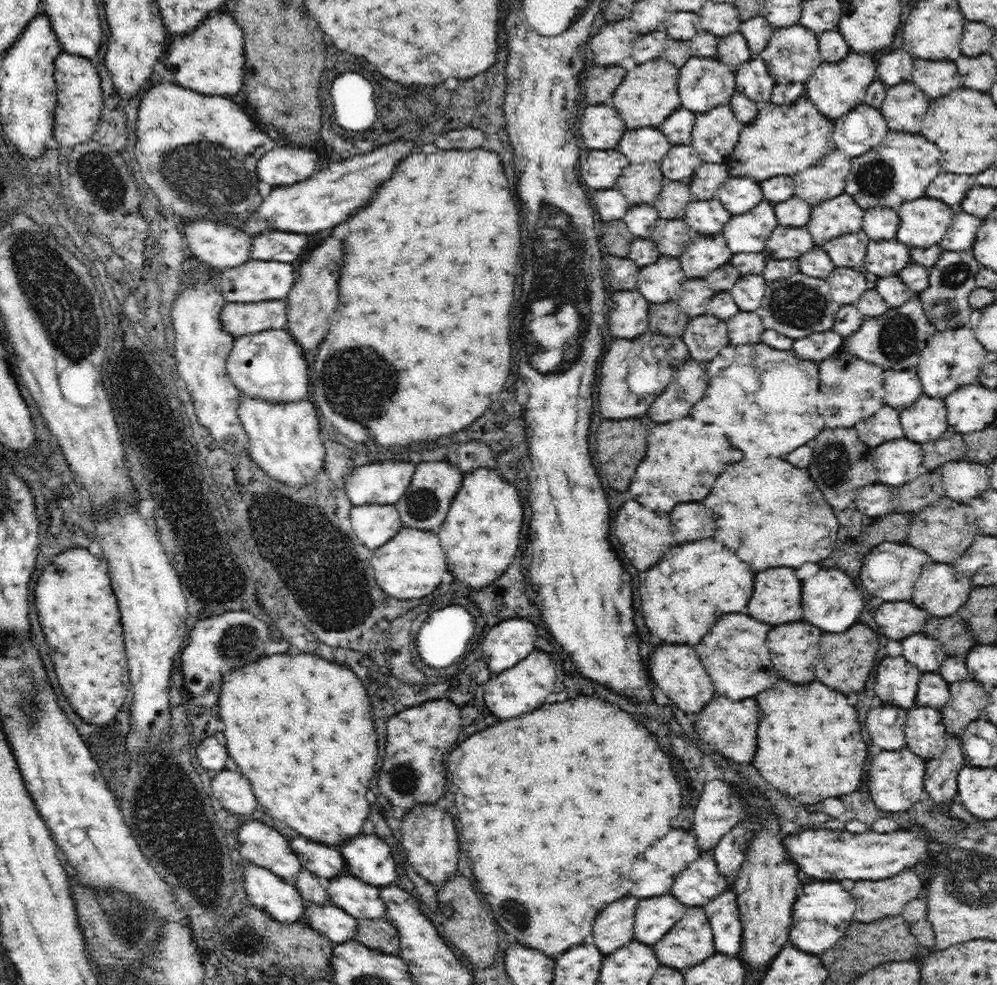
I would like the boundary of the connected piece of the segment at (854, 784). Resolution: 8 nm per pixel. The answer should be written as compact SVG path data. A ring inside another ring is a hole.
M780 680L778 684L774 684L774 688L760 692L756 696L756 702L762 714L766 716L762 716L760 720L758 752L752 762L766 782L778 786L780 792L786 792L788 796L804 804L816 804L828 796L844 796L858 790L868 748L860 736L858 714L846 702L844 694L834 692L832 688L824 686L818 680L804 686L792 684L788 680Z

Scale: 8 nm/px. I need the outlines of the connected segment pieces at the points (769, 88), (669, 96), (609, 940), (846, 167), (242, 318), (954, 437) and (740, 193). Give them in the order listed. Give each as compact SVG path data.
M752 55L751 59L742 64L735 73L735 91L744 93L754 103L764 105L771 101L776 81L768 73L766 62L759 55Z
M664 56L644 62L626 74L624 82L618 86L618 90L614 94L614 104L618 108L618 114L626 122L628 130L660 128L666 117L681 107L678 86L676 86L678 74L679 69L674 64L666 62Z
M626 896L622 900L616 900L608 904L598 918L594 920L592 936L596 940L596 946L600 952L608 954L618 950L620 946L626 946L634 938L634 910L638 900L634 896Z
M840 149L830 151L814 166L793 175L795 196L810 207L830 200L845 192L845 184L851 169L851 157Z
M286 299L257 303L226 302L220 321L224 331L234 338L287 326L288 305Z
M947 431L938 440L927 440L921 443L923 450L922 464L930 470L940 468L943 464L965 460L968 451L968 445L965 443L964 435L960 432Z
M748 176L730 177L719 188L716 198L732 216L752 210L764 199L760 182Z

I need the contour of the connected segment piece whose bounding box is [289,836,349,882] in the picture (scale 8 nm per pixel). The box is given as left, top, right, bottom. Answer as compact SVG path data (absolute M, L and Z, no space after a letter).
M297 836L289 839L290 847L304 868L326 882L334 876L349 874L342 853L335 845L328 845Z

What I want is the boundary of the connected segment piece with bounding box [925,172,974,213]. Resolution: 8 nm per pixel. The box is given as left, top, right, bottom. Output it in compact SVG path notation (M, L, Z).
M942 172L928 185L925 196L942 200L956 213L962 211L962 200L972 186L974 186L974 176Z

